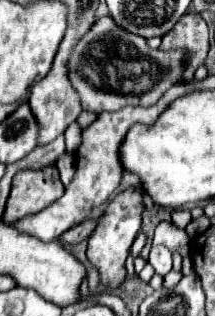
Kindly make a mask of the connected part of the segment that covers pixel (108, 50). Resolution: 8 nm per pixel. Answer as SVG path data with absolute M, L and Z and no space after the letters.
M111 16L95 20L87 34L73 46L67 60L67 76L79 94L81 108L97 114L117 112L123 106L151 106L171 86L185 82L185 68L185 52L149 48L145 38L123 30Z

